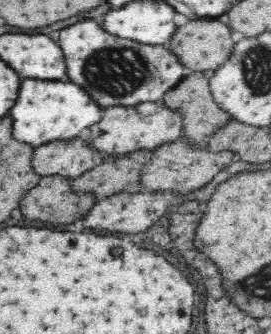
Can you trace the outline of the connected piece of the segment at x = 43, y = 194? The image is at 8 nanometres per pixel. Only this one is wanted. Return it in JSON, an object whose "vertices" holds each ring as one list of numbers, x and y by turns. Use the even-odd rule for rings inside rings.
{"vertices":[[51,175,41,177,39,185,33,187,19,203,19,211,33,221,67,225,77,221,81,215,63,215,63,213,87,213,96,199,91,195,71,195,69,183,63,177],[57,213,57,215,47,215],[61,213,61,215,59,215]]}

